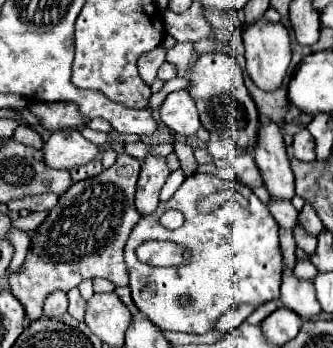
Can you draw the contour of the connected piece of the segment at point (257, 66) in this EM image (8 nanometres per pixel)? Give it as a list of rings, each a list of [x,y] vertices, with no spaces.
[[[263,18],[257,20],[253,26],[245,26],[243,28],[243,42],[245,42],[245,60],[247,60],[247,72],[251,76],[251,80],[267,90],[273,92],[277,88],[281,88],[283,78],[287,74],[289,62],[291,62],[291,38],[289,38],[289,30],[283,24],[269,24]]]

